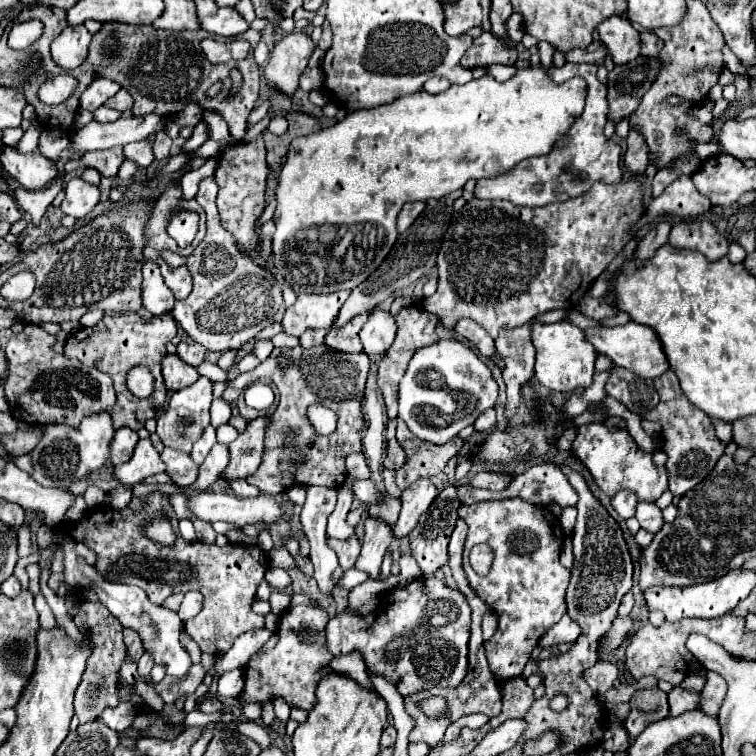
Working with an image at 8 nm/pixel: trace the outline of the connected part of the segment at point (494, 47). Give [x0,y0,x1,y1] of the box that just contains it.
[462,32,518,68]

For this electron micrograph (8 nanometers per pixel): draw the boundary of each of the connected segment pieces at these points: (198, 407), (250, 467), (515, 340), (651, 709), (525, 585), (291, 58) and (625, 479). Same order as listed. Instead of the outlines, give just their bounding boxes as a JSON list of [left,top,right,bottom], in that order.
[[158,376,212,454],[222,416,268,478],[496,322,534,420],[626,688,670,740],[460,498,570,680],[264,32,316,96],[572,424,668,502]]

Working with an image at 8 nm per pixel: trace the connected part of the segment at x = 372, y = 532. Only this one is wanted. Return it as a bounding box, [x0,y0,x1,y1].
[356,516,392,580]

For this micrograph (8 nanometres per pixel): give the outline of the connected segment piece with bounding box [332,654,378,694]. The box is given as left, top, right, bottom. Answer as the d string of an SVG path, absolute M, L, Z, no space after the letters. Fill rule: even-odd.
M348 654L348 656L334 658L332 666L334 666L336 670L340 670L340 674L346 674L348 678L356 680L364 690L378 694L378 690L376 690L374 684L370 682L370 676L368 676L368 672L366 672L366 666L364 666L360 654Z

